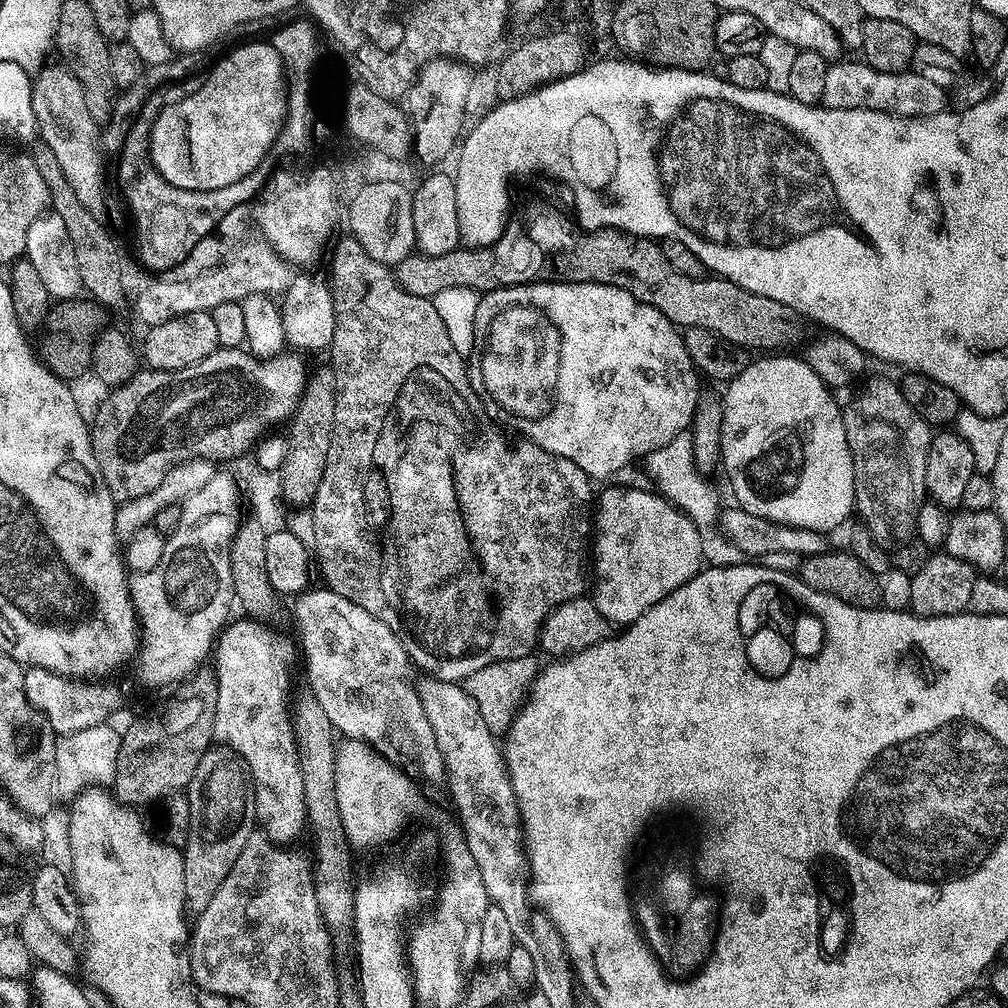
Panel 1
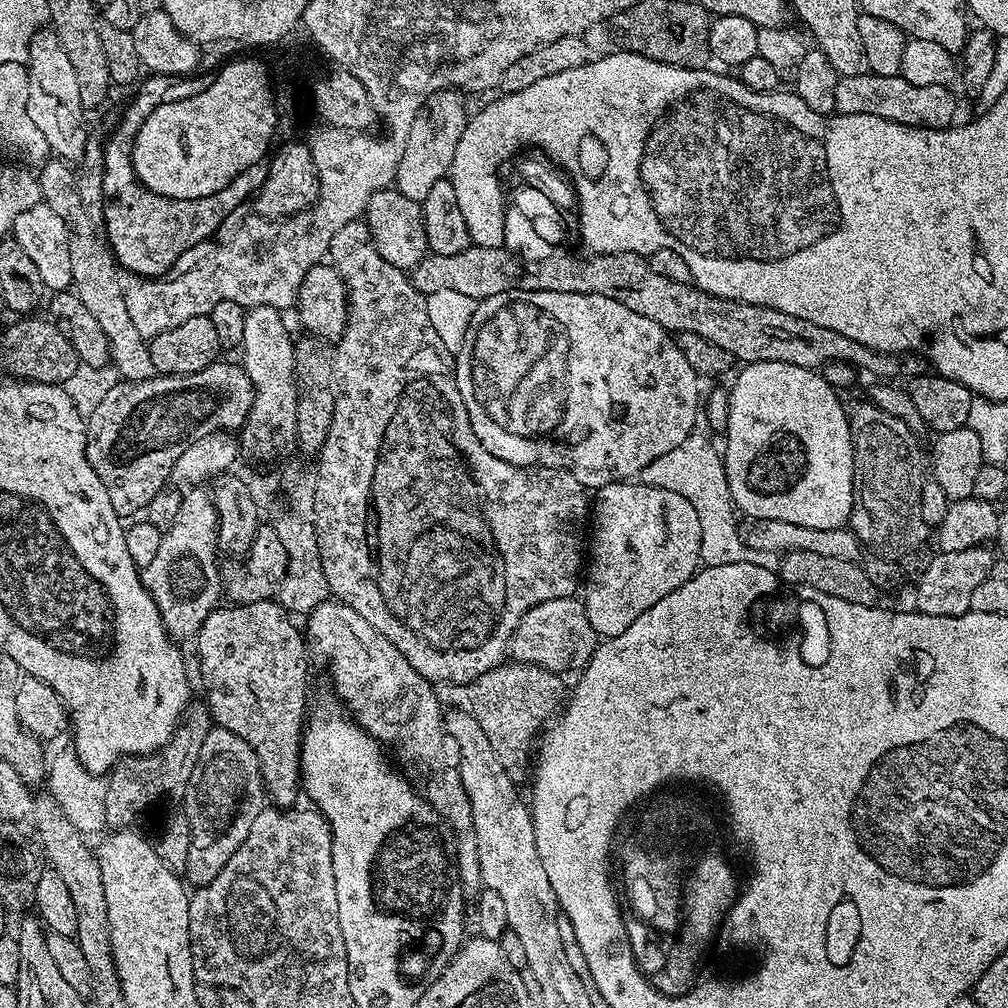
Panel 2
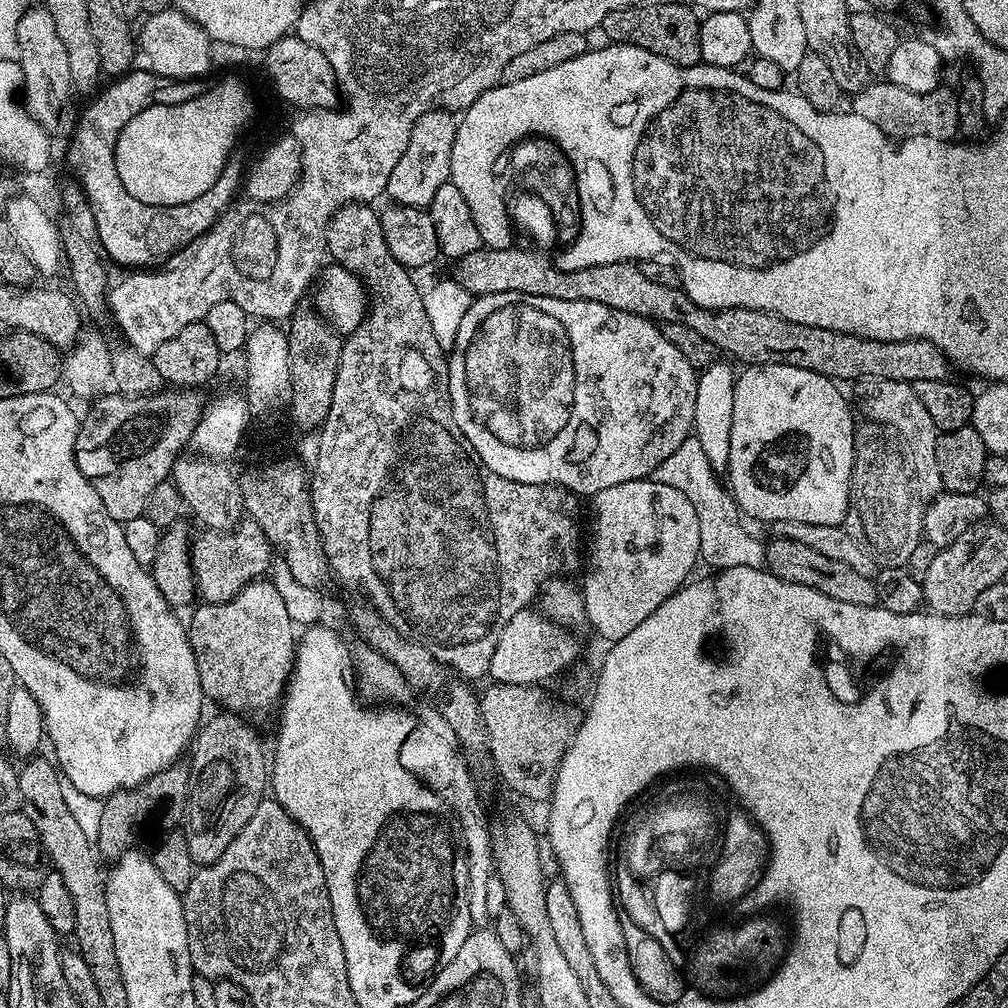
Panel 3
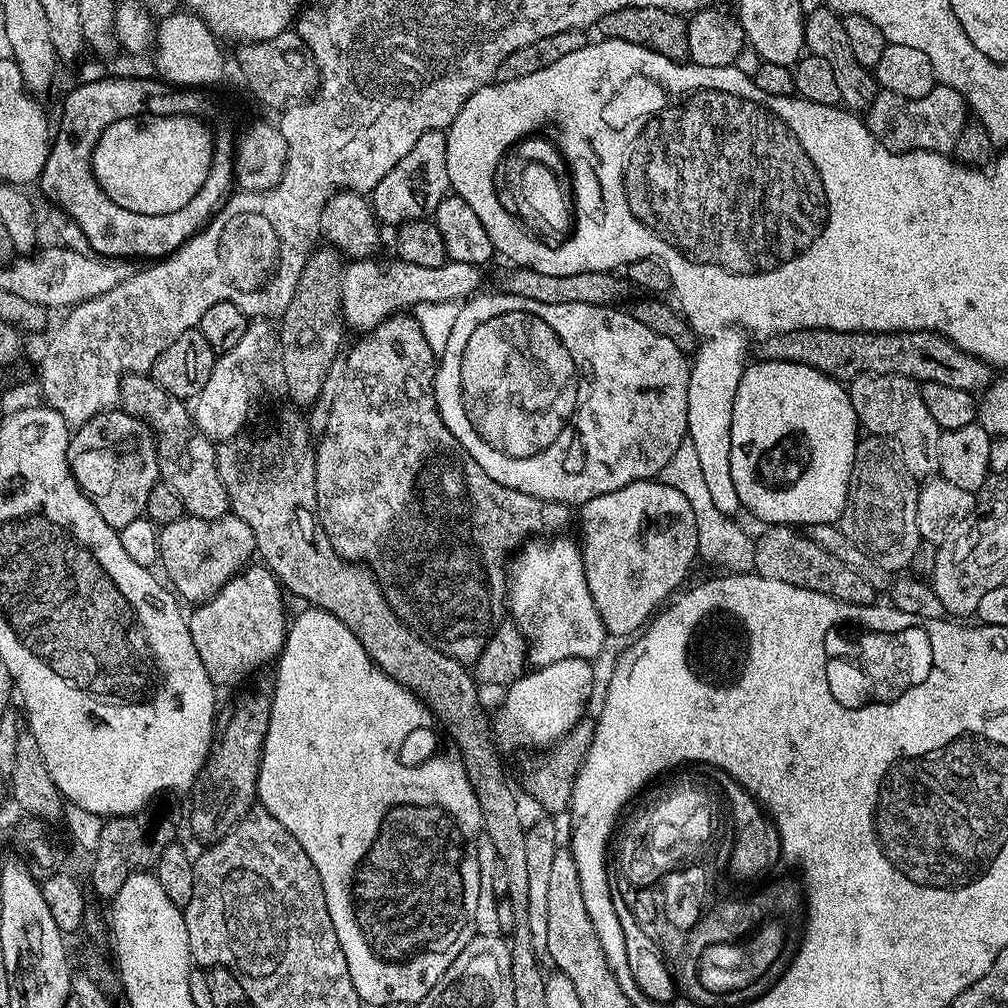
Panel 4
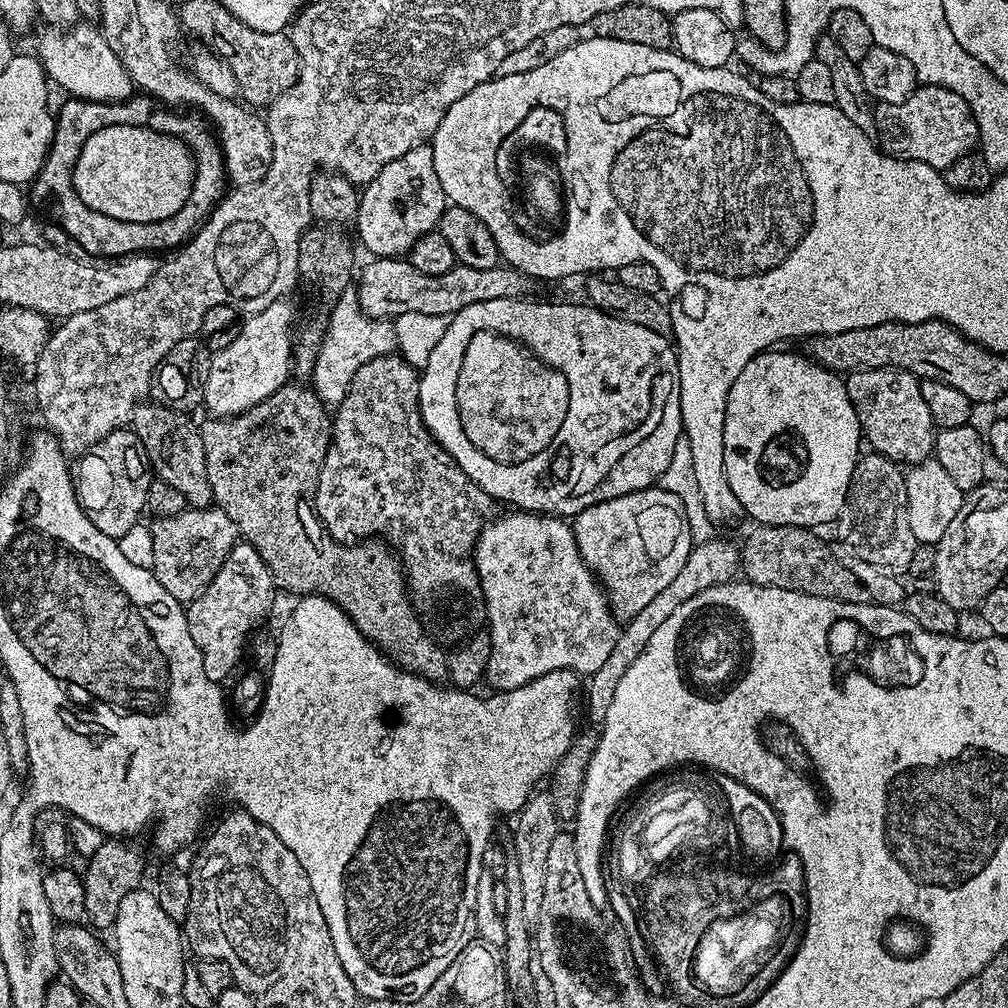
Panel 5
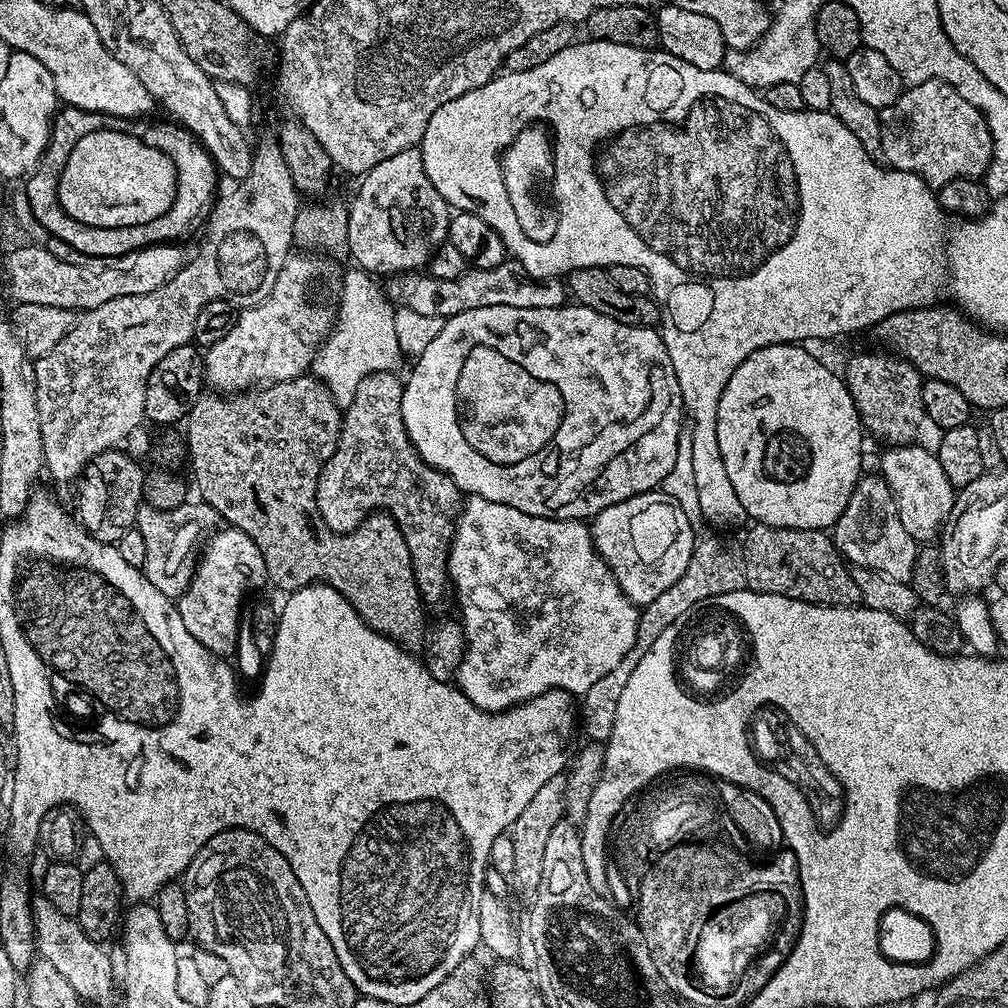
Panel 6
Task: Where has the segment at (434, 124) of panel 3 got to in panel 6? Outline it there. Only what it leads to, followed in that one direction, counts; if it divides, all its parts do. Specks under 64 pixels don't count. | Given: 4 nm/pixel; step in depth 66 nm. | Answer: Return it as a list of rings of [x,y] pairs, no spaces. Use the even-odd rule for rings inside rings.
[[[419,147],[407,148],[386,162],[378,162],[369,172],[363,173],[360,189],[350,200],[348,209],[348,250],[359,267],[367,272],[379,274],[412,274],[431,261],[439,245],[448,239],[450,209],[448,203],[434,190],[434,182],[426,174]]]

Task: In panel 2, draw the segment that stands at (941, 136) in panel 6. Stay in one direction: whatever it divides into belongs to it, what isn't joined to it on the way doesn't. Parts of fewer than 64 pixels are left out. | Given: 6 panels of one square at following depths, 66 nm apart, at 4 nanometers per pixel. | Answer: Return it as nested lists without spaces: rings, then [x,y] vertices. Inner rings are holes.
[[[867,71],[853,76],[840,76],[834,90],[834,106],[839,115],[874,114],[921,128],[946,128],[957,119],[956,96],[947,84],[942,86],[914,86],[901,76],[879,76]]]

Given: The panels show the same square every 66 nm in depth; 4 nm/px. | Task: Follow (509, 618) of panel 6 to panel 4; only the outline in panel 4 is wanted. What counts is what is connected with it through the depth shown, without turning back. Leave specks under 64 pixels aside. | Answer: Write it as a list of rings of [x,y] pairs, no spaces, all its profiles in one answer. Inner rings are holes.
[[[556,534],[551,538],[532,538],[527,541],[511,557],[512,560],[512,580],[510,576],[510,583],[506,588],[506,608],[510,613],[512,612],[511,619],[514,621],[517,628],[520,629],[520,633],[523,634],[526,641],[526,660],[529,665],[541,668],[547,664],[553,664],[554,662],[562,662],[562,658],[582,658],[589,662],[595,661],[595,656],[599,654],[604,648],[604,640],[609,639],[609,634],[604,629],[604,623],[602,618],[598,618],[598,610],[594,606],[594,598],[590,598],[590,586],[586,586],[586,574],[584,573],[584,563],[580,557],[580,549],[575,539],[567,540],[567,535]]]

